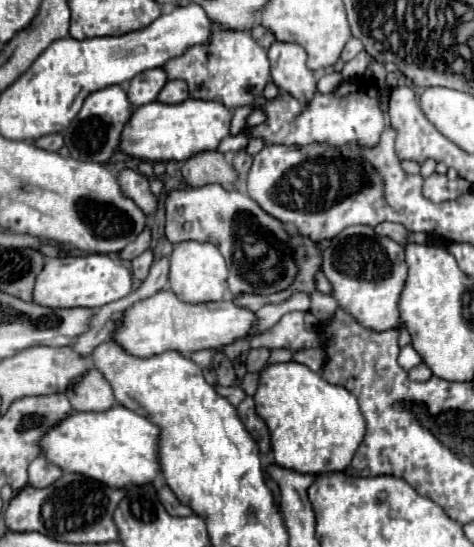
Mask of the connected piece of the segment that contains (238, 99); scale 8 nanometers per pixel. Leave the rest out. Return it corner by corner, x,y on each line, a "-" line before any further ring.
214,30
214,42
210,46
194,46
182,58
166,62
164,66
170,80
186,80
190,88
190,98
216,100
230,110
246,104
254,104
262,96
264,86
270,82
268,54
256,44
250,30

